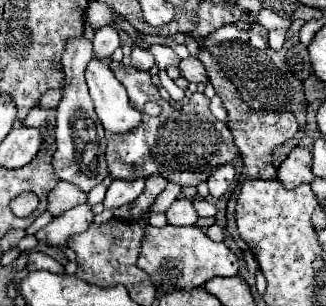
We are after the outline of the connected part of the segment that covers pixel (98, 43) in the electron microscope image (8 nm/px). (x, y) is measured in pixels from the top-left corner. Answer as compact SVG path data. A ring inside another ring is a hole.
M102 26L102 28L98 28L92 46L94 46L96 58L100 58L100 60L110 58L112 52L120 46L120 38L118 38L116 28L114 26Z

